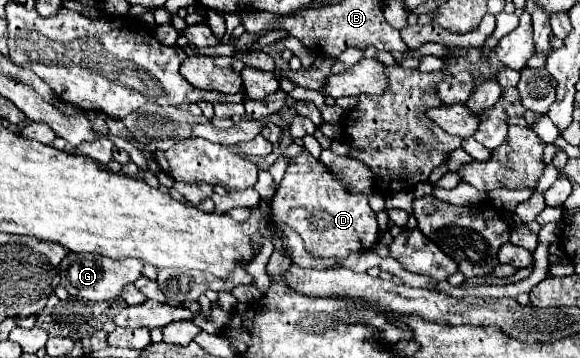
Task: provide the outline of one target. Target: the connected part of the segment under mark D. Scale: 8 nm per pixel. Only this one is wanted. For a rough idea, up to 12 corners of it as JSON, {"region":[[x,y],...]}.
{"region":[[306,151],[272,203],[314,257],[378,243],[376,213]]}

